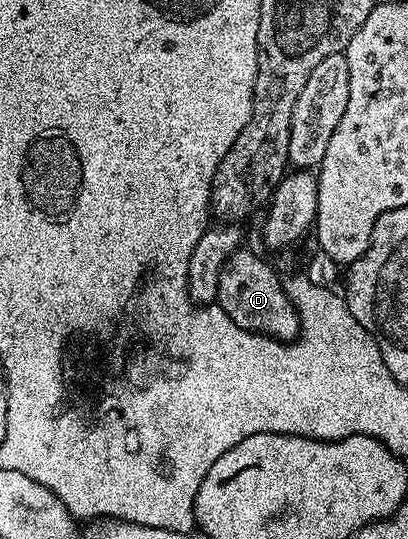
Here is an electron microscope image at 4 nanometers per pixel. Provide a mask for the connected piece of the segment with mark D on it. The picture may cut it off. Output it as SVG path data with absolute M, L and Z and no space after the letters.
M240 248L225 260L219 277L217 305L243 330L284 343L293 343L300 333L298 313L286 294L284 279L259 254Z

